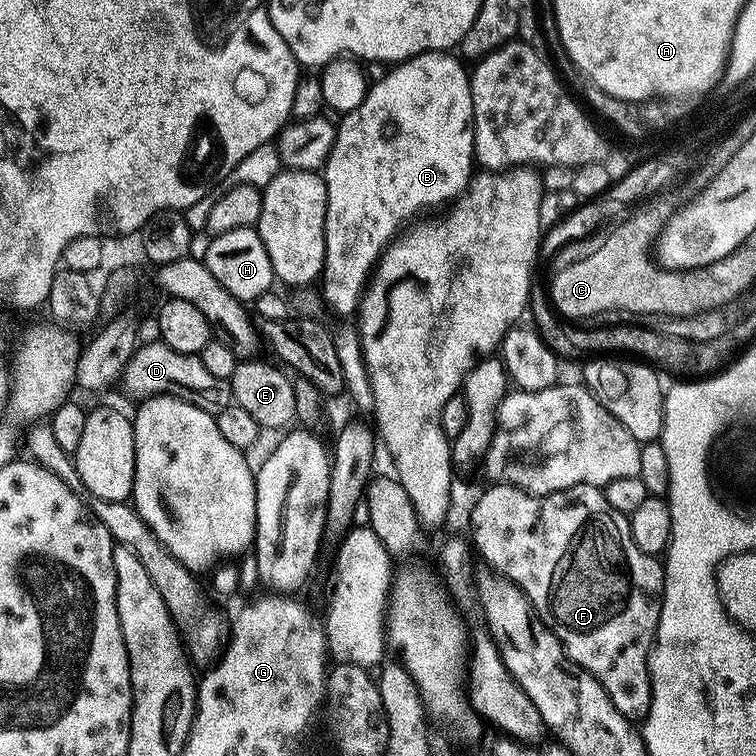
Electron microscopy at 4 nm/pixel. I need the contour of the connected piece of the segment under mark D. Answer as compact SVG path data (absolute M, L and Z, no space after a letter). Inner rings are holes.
M162 342L155 343L144 344L132 357L127 357L122 381L124 392L130 399L143 402L152 396L173 396L182 402L190 402L190 406L206 409L214 417L233 404L231 383L214 378L214 374L202 366L199 355L182 354L178 350L170 350L170 346Z

